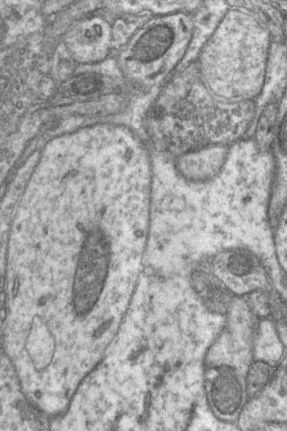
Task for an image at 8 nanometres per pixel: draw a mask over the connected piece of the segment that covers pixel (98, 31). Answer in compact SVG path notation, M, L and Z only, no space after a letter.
M98 16L79 20L62 41L77 64L100 62L112 54L111 24Z

